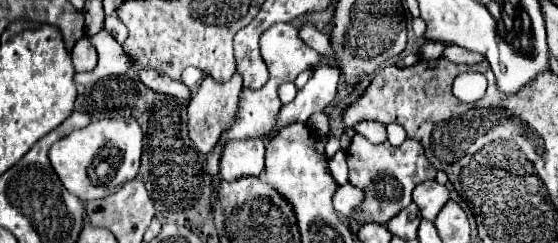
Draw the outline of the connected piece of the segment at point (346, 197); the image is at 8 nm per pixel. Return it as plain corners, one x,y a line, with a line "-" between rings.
343,184
337,188
337,194
333,198
333,208
341,214
341,216
349,216
351,210
361,204
363,200
363,192
351,184

